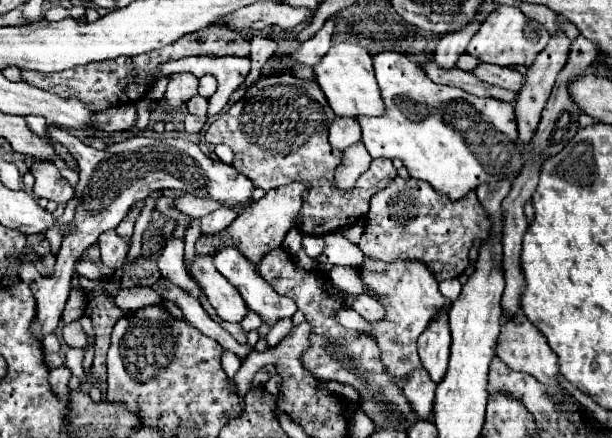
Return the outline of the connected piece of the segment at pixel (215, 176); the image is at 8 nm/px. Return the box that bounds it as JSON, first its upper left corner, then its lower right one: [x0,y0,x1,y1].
[22,127,254,339]

